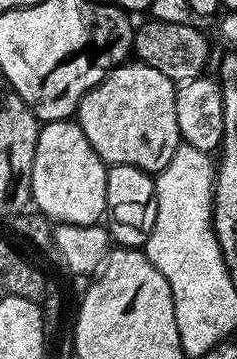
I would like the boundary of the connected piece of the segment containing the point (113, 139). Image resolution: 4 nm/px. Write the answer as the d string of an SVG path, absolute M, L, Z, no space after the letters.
M123 63L111 69L96 87L80 99L76 110L78 126L88 135L88 143L107 166L127 165L157 175L168 167L180 143L176 123L175 82L160 75L156 67L141 63Z

